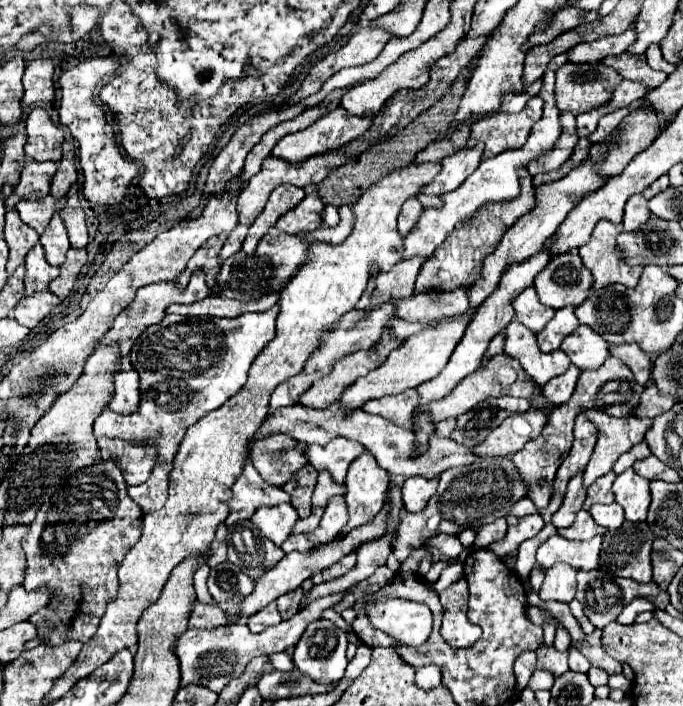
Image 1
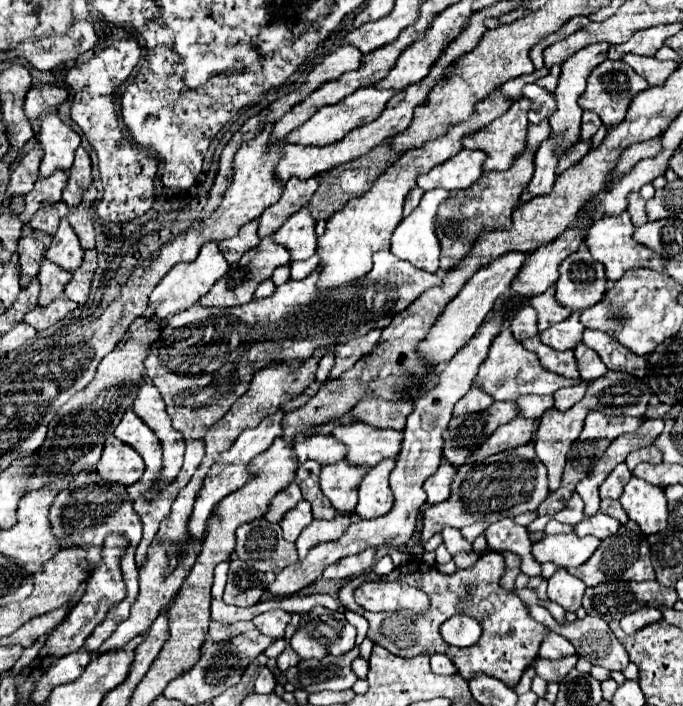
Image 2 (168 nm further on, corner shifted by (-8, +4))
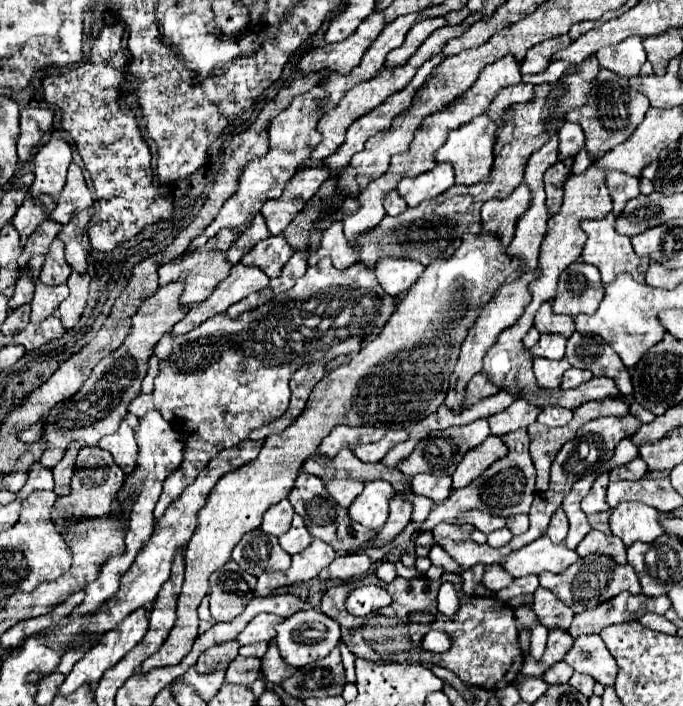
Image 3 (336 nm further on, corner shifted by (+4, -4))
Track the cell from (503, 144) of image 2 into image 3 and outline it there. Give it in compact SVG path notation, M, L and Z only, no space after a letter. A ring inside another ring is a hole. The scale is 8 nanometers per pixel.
M476 116L468 124L452 130L448 136L448 142L434 156L436 164L442 164L442 162L452 164L456 172L456 184L462 184L462 186L472 186L476 182L486 180L492 170L492 160L494 160L492 150L494 150L494 138L496 138L498 126L500 122L490 122L486 116Z

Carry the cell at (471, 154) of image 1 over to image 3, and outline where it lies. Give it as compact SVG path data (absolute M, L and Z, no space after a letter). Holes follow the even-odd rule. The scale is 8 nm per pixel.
M438 164L434 170L416 178L404 178L398 182L396 192L402 196L408 208L418 206L424 200L432 200L446 192L454 184L454 172L450 164Z

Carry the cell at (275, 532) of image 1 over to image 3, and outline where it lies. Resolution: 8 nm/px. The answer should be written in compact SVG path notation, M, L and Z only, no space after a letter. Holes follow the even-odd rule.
M296 514L294 520L292 520L292 528L290 528L284 536L280 536L278 540L280 540L280 546L282 546L288 554L298 554L298 552L302 552L302 550L312 542L312 536L310 536L310 532L306 530L302 518Z

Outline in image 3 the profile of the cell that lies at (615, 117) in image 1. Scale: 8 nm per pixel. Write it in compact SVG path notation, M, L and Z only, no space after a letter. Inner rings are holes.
M582 150L576 158L574 158L574 166L572 166L572 174L578 174L578 172L584 172L588 166L590 166L590 156L586 150Z

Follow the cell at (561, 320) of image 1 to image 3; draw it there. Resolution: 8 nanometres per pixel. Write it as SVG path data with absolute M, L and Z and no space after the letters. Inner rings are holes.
M542 334L540 340L530 350L534 356L560 360L560 358L564 358L564 352L566 352L566 338L554 336L554 334Z

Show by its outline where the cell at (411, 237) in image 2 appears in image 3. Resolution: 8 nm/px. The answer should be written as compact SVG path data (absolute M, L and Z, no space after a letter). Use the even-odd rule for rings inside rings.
M382 258L376 266L376 278L388 296L400 296L406 292L418 276L424 272L416 260L408 258Z

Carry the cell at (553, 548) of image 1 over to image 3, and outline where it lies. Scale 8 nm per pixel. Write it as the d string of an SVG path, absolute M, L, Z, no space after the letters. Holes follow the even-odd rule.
M540 536L528 546L510 552L500 566L512 578L520 578L526 574L540 574L540 572L562 574L578 558L580 556L568 550L564 544L554 544L548 536Z

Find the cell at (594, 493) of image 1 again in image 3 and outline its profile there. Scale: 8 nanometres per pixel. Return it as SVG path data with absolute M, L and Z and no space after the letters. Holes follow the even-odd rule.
M604 472L604 474L596 476L596 480L592 484L592 490L582 500L582 512L584 514L594 514L594 512L608 510L608 504L606 504L606 488L608 488L608 474Z

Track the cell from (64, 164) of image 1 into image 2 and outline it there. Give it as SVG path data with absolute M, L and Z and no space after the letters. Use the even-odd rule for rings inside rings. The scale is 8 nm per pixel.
M80 146L76 150L76 160L72 164L72 168L68 170L68 184L62 192L62 200L68 206L76 206L82 200L84 190L92 184L92 172L90 172L90 156L88 152Z

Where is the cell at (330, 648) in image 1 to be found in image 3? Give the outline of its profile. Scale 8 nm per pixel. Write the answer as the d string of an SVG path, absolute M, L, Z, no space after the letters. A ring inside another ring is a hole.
M308 608L308 610L300 610L294 616L286 618L284 622L280 622L276 626L276 642L280 648L282 658L296 668L302 668L306 664L310 664L312 660L320 660L324 656L330 654L332 648L338 646L340 642L340 624L336 620L332 620L330 616L326 616L320 610Z

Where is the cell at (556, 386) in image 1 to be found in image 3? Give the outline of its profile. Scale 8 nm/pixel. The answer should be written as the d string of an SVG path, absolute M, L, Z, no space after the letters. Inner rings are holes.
M546 406L538 416L538 422L544 426L566 426L570 420L572 420L572 410L560 406Z

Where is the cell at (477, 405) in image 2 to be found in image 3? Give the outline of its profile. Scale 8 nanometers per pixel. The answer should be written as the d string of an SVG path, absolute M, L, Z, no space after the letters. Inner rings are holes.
M484 372L476 374L476 376L470 380L468 388L466 388L466 408L470 408L470 406L476 404L478 400L482 400L482 398L486 398L486 396L492 396L492 394L496 394L496 392L500 392L500 388L498 388Z

